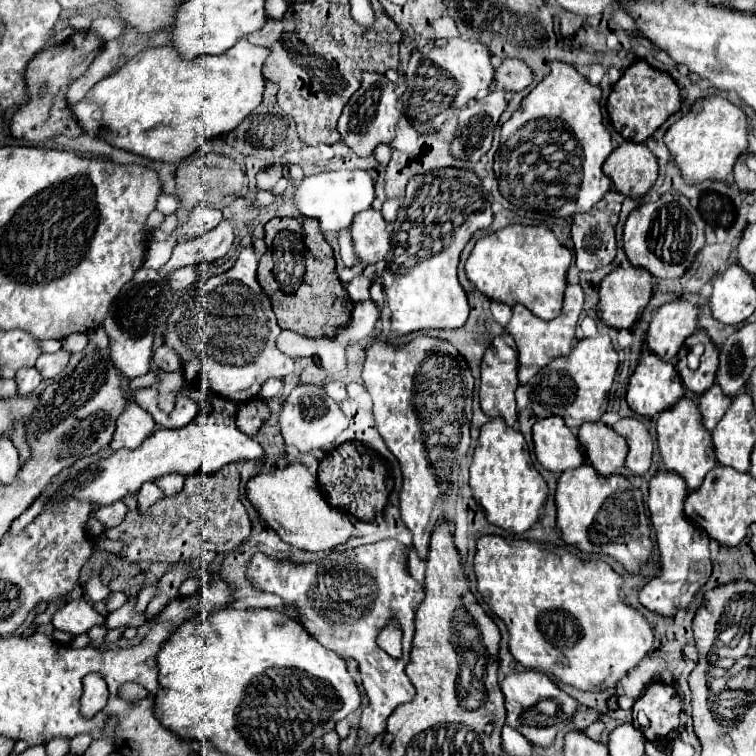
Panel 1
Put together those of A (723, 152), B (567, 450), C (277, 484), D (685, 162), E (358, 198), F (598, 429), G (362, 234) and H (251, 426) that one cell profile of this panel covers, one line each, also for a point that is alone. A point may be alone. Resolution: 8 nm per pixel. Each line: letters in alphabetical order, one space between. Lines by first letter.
A D
B
C
E
F
G
H

